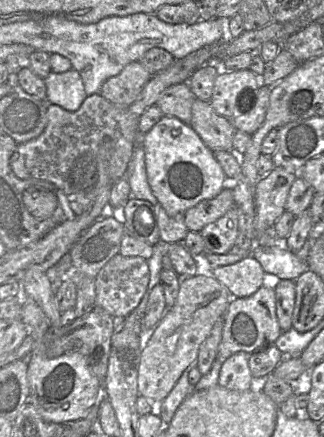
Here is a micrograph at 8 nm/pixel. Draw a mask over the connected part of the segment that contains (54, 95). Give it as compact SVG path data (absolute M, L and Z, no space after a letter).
M70 69L63 73L51 72L45 79L46 103L74 112L80 108L87 94L80 74Z

